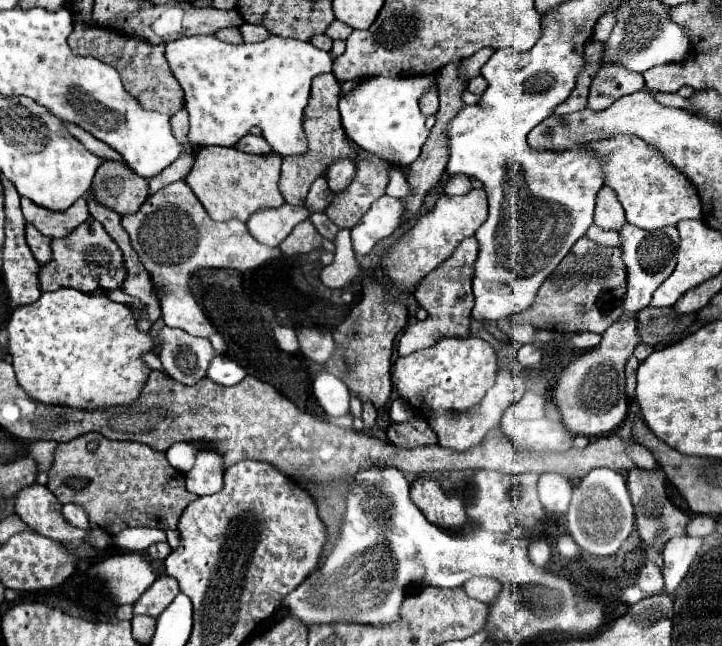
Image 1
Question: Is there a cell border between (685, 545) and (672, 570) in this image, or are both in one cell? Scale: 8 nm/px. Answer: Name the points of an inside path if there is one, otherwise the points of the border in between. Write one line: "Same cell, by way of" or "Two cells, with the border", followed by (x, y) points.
Same cell, by way of (679, 557)

